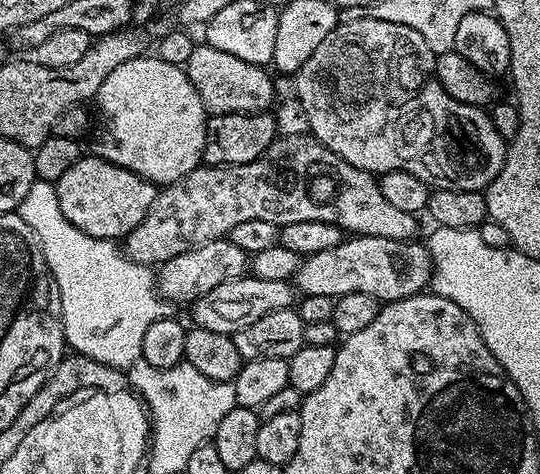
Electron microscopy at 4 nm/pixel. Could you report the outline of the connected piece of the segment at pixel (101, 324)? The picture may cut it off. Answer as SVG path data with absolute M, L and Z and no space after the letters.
M34 180L31 190L27 190L27 195L16 213L23 218L23 222L27 222L27 226L31 226L43 250L43 258L47 262L49 272L57 284L66 345L76 355L86 356L118 370L128 370L135 361L141 359L143 334L147 326L151 326L151 322L162 320L171 312L169 301L162 300L160 292L157 291L154 269L148 264L132 260L114 241L91 238L91 234L83 234L79 226L71 226L71 222L63 218L63 210L59 210L56 183Z

